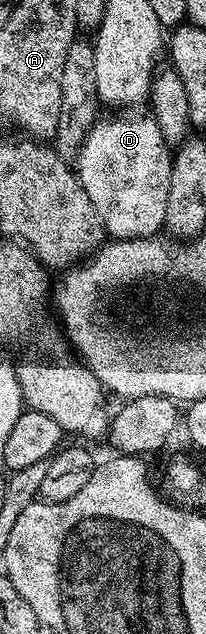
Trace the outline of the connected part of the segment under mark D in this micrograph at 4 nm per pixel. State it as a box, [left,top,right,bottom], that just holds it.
[76,114,172,240]

